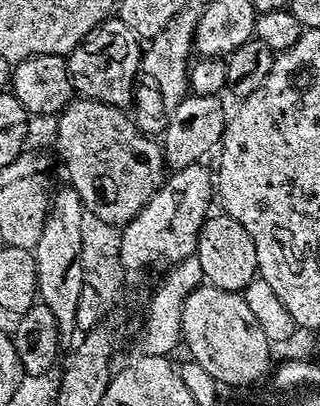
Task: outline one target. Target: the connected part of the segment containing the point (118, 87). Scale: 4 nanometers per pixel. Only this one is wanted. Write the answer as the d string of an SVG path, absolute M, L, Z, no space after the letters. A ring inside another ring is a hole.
M118 16L109 17L97 24L78 45L66 55L68 63L68 75L72 81L73 91L77 95L93 102L104 102L107 106L119 106L128 108L134 102L134 89L136 73L142 70L142 42L138 35L131 30Z

